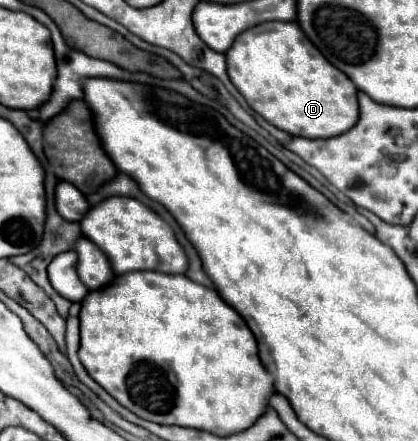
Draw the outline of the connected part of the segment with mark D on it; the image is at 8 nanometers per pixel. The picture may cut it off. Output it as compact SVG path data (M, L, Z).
M268 21L250 27L248 31L242 31L234 39L232 47L226 51L226 65L228 65L230 81L242 93L246 103L268 123L272 123L274 127L290 135L300 135L308 139L316 139L316 137L328 139L348 131L358 119L356 87L342 71L332 67L316 47L312 47L310 39L300 31L296 21L290 23Z

